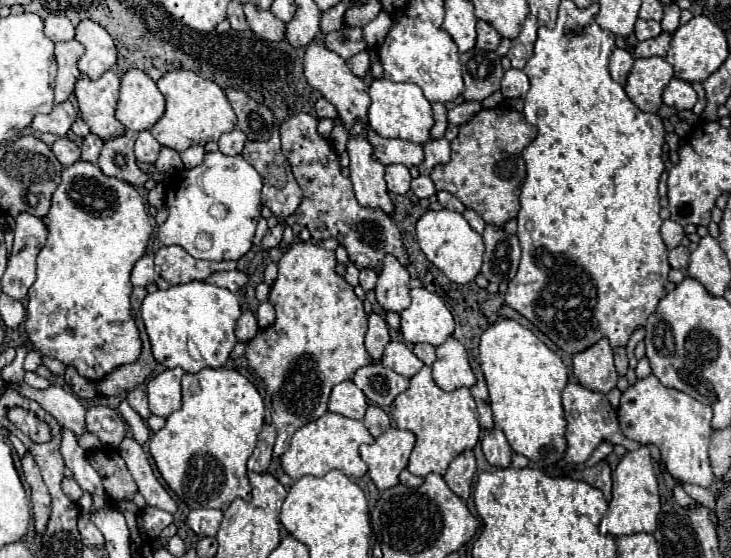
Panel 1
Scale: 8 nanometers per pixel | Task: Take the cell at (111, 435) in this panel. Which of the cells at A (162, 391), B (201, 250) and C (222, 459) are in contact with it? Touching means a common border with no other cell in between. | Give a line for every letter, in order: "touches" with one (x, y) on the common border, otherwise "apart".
A: apart
B: apart
C: apart

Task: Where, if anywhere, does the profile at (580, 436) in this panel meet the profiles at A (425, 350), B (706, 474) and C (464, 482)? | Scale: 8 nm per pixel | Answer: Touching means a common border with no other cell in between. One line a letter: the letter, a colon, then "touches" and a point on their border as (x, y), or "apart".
A: apart
B: touches (621, 430)
C: apart

